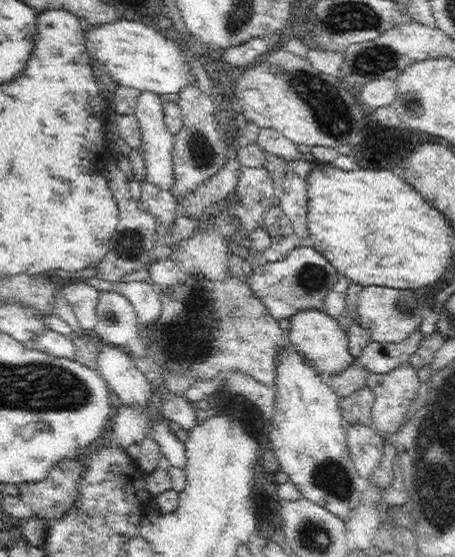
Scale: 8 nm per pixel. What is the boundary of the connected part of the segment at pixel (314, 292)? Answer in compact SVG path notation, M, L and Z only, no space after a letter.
M308 245L292 248L282 261L255 263L250 274L240 279L258 303L262 303L263 313L278 322L302 310L324 310L326 298L339 278L330 263Z

